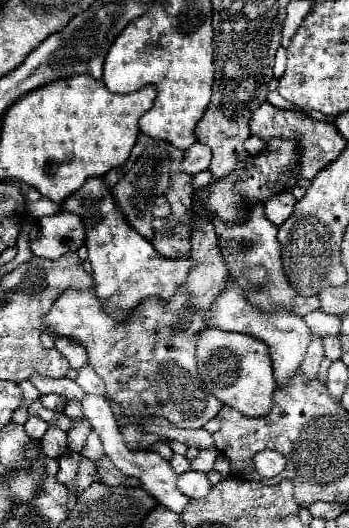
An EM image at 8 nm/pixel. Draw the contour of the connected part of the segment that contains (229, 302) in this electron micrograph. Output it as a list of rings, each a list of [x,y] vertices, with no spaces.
[[[240,291],[238,293],[222,293],[222,297],[216,297],[212,307],[214,309],[210,313],[212,313],[214,325],[218,329],[246,333],[246,335],[252,335],[252,337],[266,343],[270,349],[270,357],[272,357],[276,385],[290,385],[292,375],[296,375],[302,367],[302,361],[306,357],[306,349],[312,339],[310,329],[306,327],[302,317],[292,315],[290,311],[282,311],[282,309],[276,309],[272,313],[262,313],[256,307],[252,307]]]

